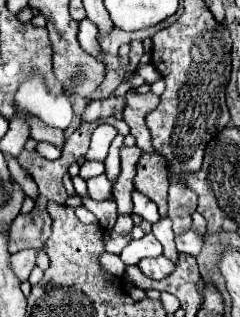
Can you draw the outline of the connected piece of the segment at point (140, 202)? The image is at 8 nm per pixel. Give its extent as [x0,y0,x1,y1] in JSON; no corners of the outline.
[132,190,160,224]

